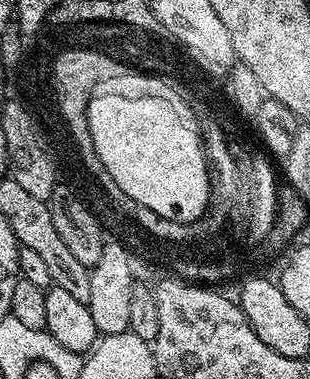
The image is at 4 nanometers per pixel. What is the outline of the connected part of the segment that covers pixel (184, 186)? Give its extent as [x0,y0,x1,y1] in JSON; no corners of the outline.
[88,97,210,223]

